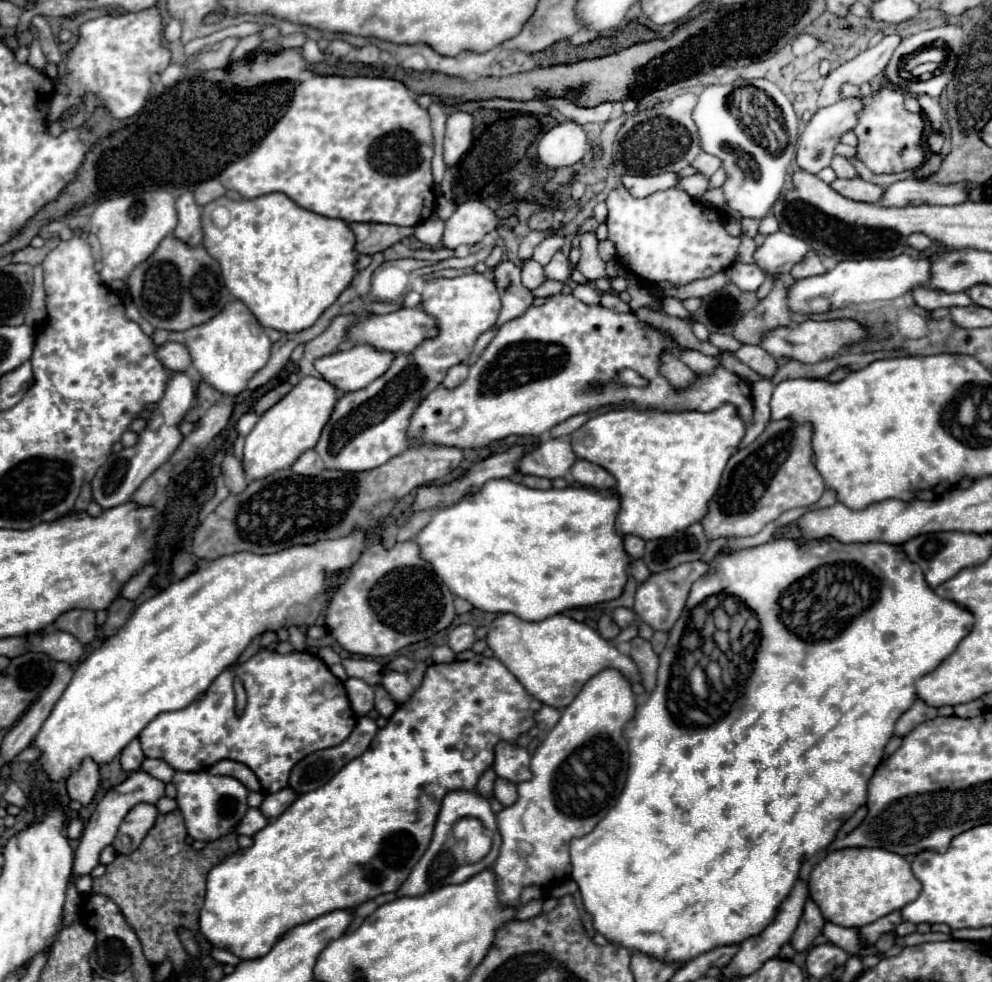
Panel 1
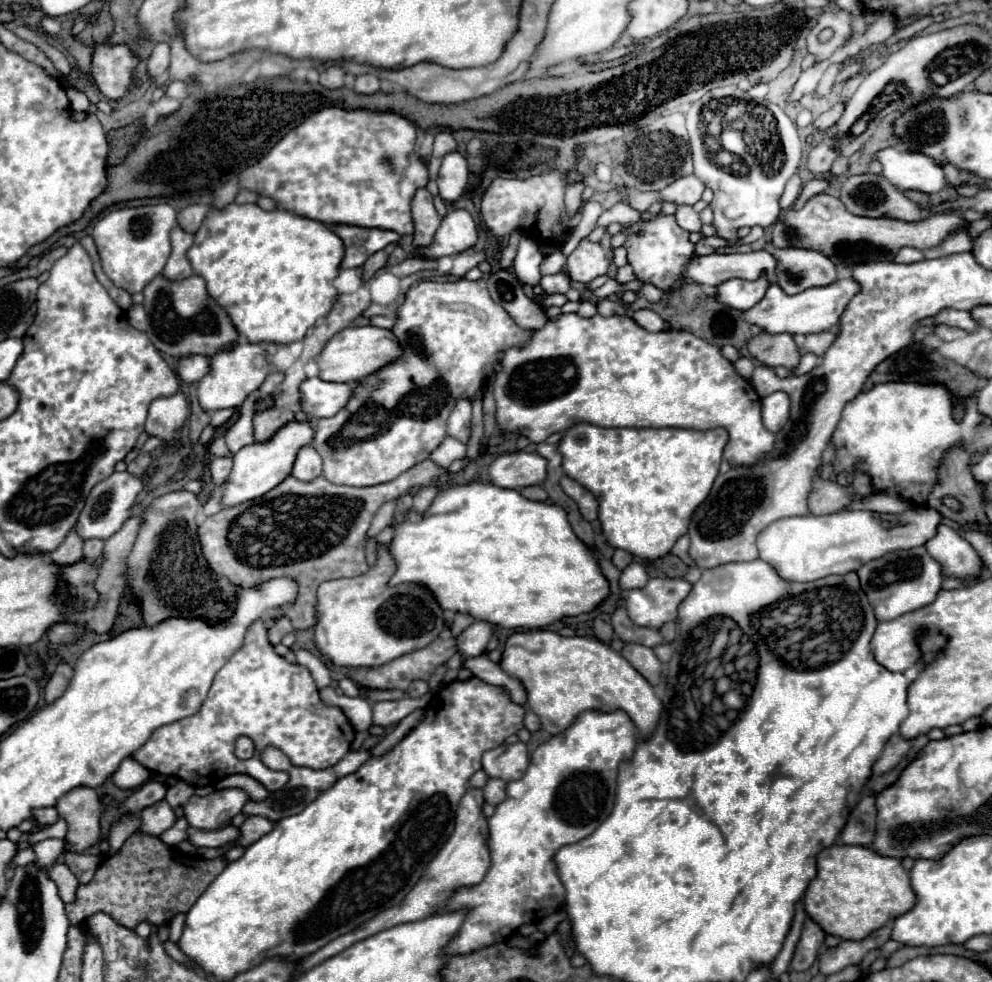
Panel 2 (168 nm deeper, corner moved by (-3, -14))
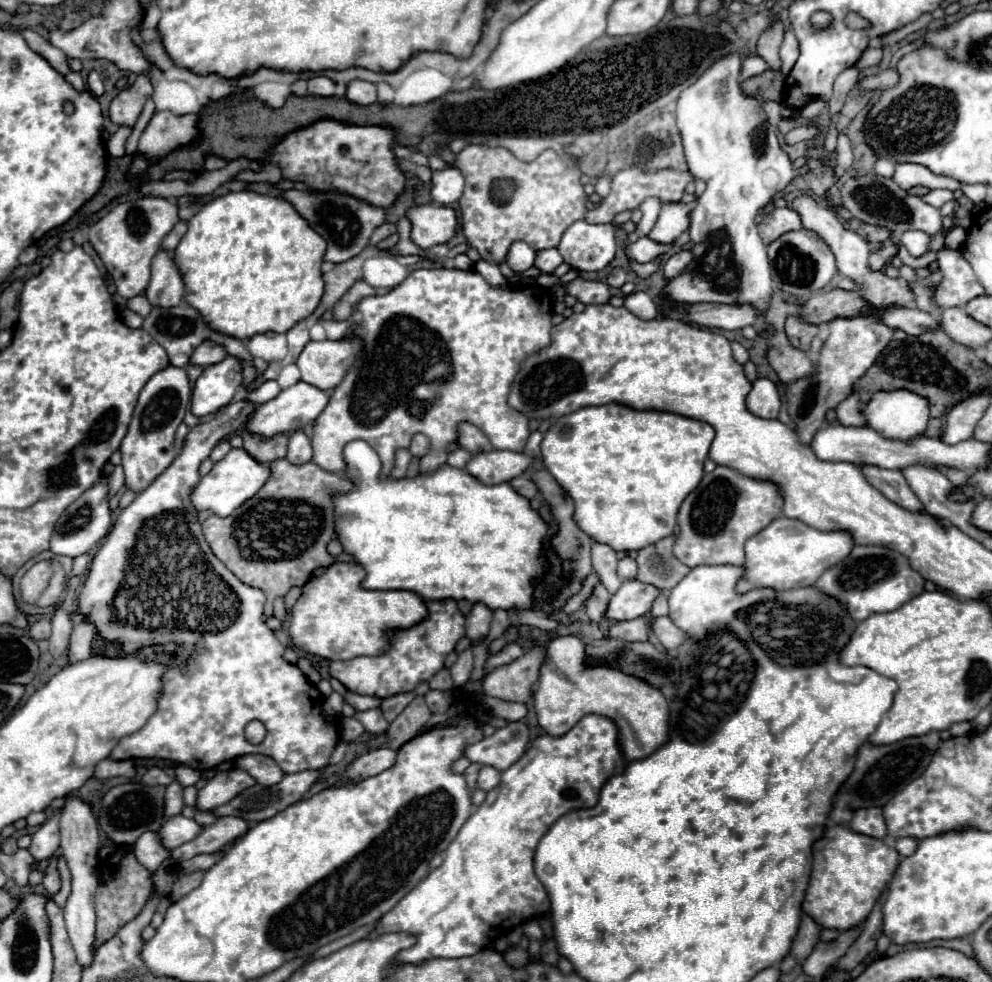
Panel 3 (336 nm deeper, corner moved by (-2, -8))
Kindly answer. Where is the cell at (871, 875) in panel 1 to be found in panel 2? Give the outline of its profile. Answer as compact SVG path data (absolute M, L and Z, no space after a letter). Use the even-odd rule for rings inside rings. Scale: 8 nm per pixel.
M835 844L819 852L817 876L809 882L803 904L825 934L865 940L889 920L913 908L913 888L909 888L909 872L899 860L879 856L867 846Z

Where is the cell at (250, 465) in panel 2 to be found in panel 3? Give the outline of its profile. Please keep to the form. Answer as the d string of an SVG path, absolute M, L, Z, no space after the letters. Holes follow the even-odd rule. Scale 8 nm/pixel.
M232 448L222 460L214 464L214 468L206 476L200 478L200 482L192 490L192 506L196 512L210 510L220 518L226 518L228 514L232 514L232 510L236 510L236 506L242 506L248 498L252 498L264 486L268 476L270 468L266 464L250 458L244 448Z

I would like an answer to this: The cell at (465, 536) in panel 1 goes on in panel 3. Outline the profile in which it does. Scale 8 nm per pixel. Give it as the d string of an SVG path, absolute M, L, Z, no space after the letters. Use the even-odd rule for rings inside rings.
M354 440L344 446L344 472L354 488L346 494L332 494L336 510L336 540L366 570L362 588L366 590L410 590L426 600L470 600L482 602L490 610L530 608L532 580L546 568L542 558L542 538L546 522L530 508L528 500L512 490L510 484L486 486L462 468L438 466L432 474L394 480L382 478L380 456L364 442Z

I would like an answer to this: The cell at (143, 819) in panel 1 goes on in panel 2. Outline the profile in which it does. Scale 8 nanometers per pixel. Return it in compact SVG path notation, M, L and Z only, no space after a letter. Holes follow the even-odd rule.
M161 800L141 812L141 828L139 832L145 832L149 836L161 836L167 828L171 828L175 822L175 814L171 806Z

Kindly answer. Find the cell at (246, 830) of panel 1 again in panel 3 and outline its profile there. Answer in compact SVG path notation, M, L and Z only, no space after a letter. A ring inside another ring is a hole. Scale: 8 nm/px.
M178 814L178 816L166 818L166 822L162 824L162 828L156 836L160 838L160 844L166 850L174 850L176 846L182 846L184 842L190 842L194 836L198 836L200 830L202 830L200 824L196 824L194 820Z

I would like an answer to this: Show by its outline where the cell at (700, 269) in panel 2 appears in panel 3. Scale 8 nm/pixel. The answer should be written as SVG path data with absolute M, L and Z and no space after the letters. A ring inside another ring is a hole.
M680 250L678 254L672 254L670 258L666 258L666 262L662 264L662 268L664 268L664 278L674 278L674 276L678 276L688 264L690 264L690 260L692 260L692 254L688 252L688 250Z

